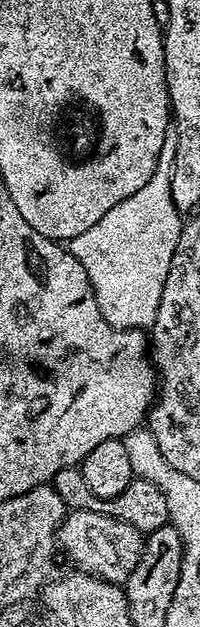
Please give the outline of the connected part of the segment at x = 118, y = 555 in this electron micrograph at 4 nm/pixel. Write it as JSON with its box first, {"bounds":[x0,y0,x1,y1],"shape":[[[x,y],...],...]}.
{"bounds":[58,510,145,585],"shape":[[[90,510],[69,511],[60,523],[58,533],[59,551],[71,567],[80,569],[88,576],[96,576],[99,580],[119,585],[123,585],[124,581],[130,578],[134,566],[138,566],[144,541],[145,537],[134,526],[116,520],[107,512]]]}

